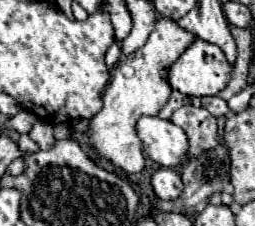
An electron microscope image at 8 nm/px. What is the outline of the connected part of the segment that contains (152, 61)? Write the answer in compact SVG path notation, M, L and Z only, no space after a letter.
M159 18L155 30L151 32L147 44L129 54L111 70L111 80L103 94L103 108L91 118L89 138L97 152L107 158L115 168L121 168L127 174L141 172L145 166L143 144L135 134L135 124L141 116L157 116L159 110L167 104L171 96L171 86L167 82L167 72L171 64L197 40L197 36L179 26L175 18Z

